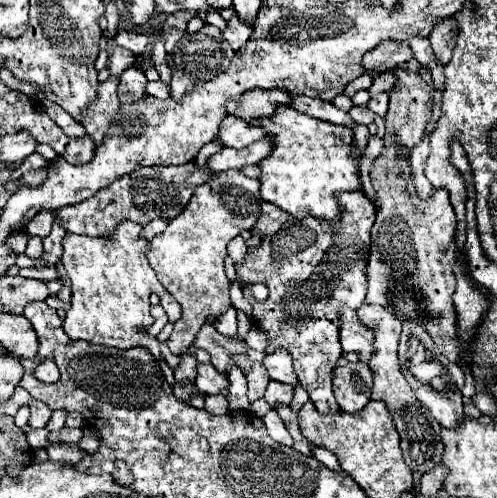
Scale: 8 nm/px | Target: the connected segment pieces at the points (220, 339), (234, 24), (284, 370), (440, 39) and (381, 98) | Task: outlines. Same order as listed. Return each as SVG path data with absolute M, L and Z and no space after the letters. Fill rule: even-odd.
M204 323L200 327L200 331L196 333L196 339L194 339L194 345L198 349L208 351L212 357L212 365L216 369L220 369L222 373L226 373L228 365L234 365L232 353L246 353L246 345L242 341L238 341L236 337L220 335L210 323Z
M236 13L230 17L226 29L224 29L224 39L232 45L234 51L238 51L252 35L252 25L244 23Z
M276 349L272 353L266 353L264 367L268 369L270 379L276 379L280 383L288 383L292 387L298 383L298 377L292 367L292 357L286 349Z
M444 23L436 27L436 33L432 33L430 43L436 53L436 57L446 65L452 57L452 49L456 47L456 37L458 37L458 25L456 23ZM454 27L454 29L450 29Z
M378 93L378 95L370 97L368 107L370 107L376 115L384 117L384 115L386 115L386 111L388 111L388 95L386 95L386 93Z

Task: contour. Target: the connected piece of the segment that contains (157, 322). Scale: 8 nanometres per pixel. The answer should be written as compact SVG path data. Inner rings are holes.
M152 307L152 317L154 317L154 323L146 331L150 335L158 335L164 329L164 325L168 323L168 315L166 315L166 311L162 307Z

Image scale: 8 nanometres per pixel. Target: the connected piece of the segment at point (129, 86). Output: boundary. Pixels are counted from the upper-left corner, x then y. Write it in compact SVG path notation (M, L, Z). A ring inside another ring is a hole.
M128 67L120 75L120 83L118 83L118 99L120 99L120 103L142 101L146 97L146 93L144 93L146 83L148 83L146 75L140 69Z

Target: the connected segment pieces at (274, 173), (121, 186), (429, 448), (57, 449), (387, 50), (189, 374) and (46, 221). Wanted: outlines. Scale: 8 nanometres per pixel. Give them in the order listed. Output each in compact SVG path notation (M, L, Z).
M276 105L274 115L254 119L252 125L262 127L266 131L266 137L272 141L272 151L270 155L260 161L260 197L268 203L274 203L282 211L290 213L296 219L304 217L320 217L320 219L334 219L338 215L338 205L336 205L336 191L362 191L362 183L358 179L358 163L352 159L352 141L354 135L348 127L334 125L328 121L314 119L310 115L298 113L294 107L288 105Z
M192 161L186 165L178 165L178 167L136 169L128 175L120 177L112 185L108 185L106 189L100 189L90 199L76 203L76 205L56 209L54 219L60 221L60 225L68 233L90 236L108 235L124 219L130 219L130 221L140 223L140 225L146 225L152 219L170 221L188 205L194 189L210 177L212 177L212 171L208 171L206 165L202 169L198 169Z
M362 305L358 309L358 319L374 331L374 351L368 361L368 367L374 375L372 399L384 401L392 421L400 435L400 447L404 453L404 461L412 471L426 473L434 465L442 463L442 441L440 441L440 425L430 415L430 411L416 399L416 393L408 385L400 363L398 363L398 337L402 331L402 321L388 309L380 309L380 305Z
M66 443L48 445L46 451L48 451L50 461L58 461L62 465L74 465L84 457L84 453L76 445L66 445Z
M384 41L384 45L378 45L374 51L364 55L362 67L364 67L364 71L386 73L410 59L412 59L412 51L410 51L408 43L396 45L394 41Z
M180 353L180 363L178 367L174 369L174 375L176 375L176 381L186 381L186 379L196 379L196 357L190 355L190 353Z
M40 213L40 217L34 217L34 219L26 225L26 233L44 239L44 237L50 233L52 223L54 223L54 221L52 221L52 213Z

